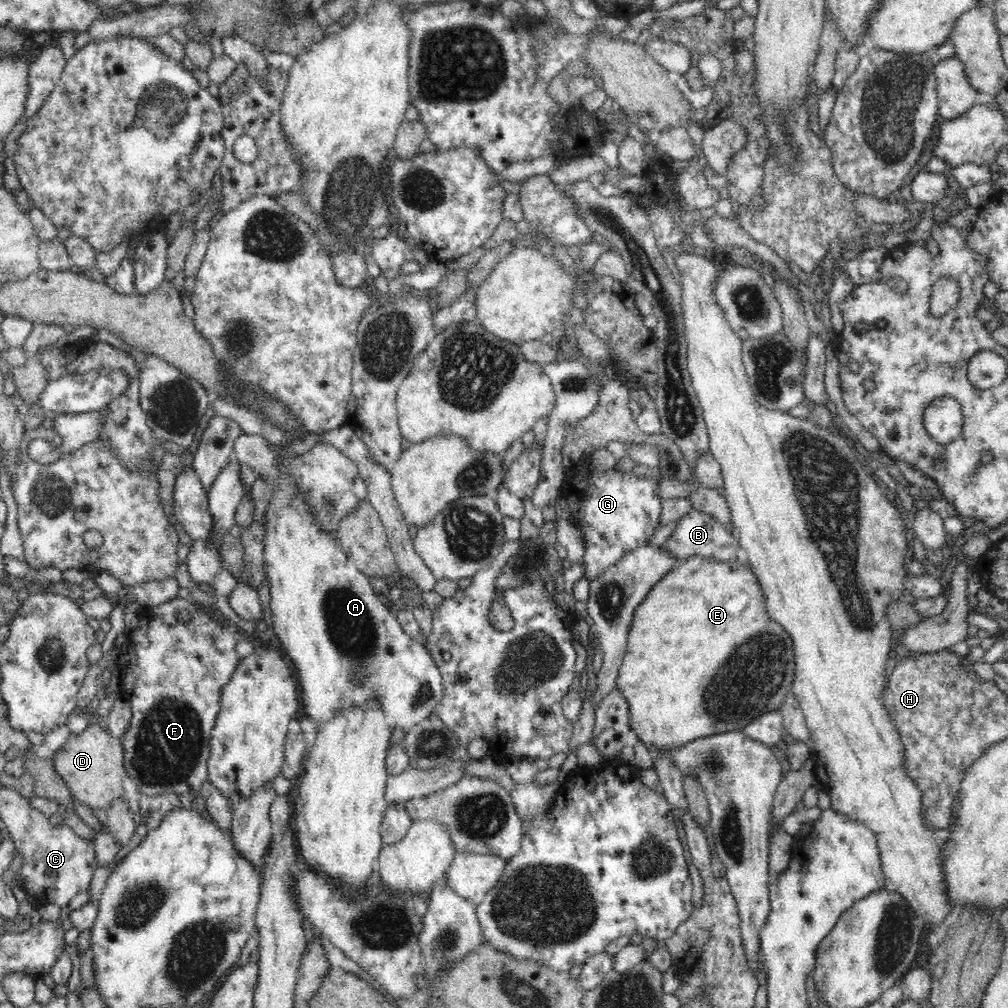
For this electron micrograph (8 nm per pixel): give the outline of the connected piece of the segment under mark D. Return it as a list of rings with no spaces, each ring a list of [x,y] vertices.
[[[89,722],[80,734],[70,733],[64,746],[52,756],[55,770],[64,779],[74,798],[100,816],[116,798],[125,798],[124,778],[128,778],[122,741],[104,730],[99,723]]]

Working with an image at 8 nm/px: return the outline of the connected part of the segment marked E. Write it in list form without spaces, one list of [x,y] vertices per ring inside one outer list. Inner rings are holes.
[[[692,556],[684,559],[678,566],[674,566],[662,580],[658,580],[654,588],[648,592],[644,602],[636,608],[630,635],[628,635],[628,644],[626,644],[626,656],[618,670],[615,686],[624,693],[622,697],[626,697],[628,701],[632,740],[642,741],[649,749],[650,747],[672,749],[696,739],[722,734],[722,732],[743,730],[743,727],[756,719],[758,715],[779,710],[780,704],[791,691],[792,682],[794,682],[794,641],[790,634],[769,616],[766,609],[766,597],[762,593],[758,577],[754,575],[752,567],[740,564],[737,559],[721,562],[712,558]]]

